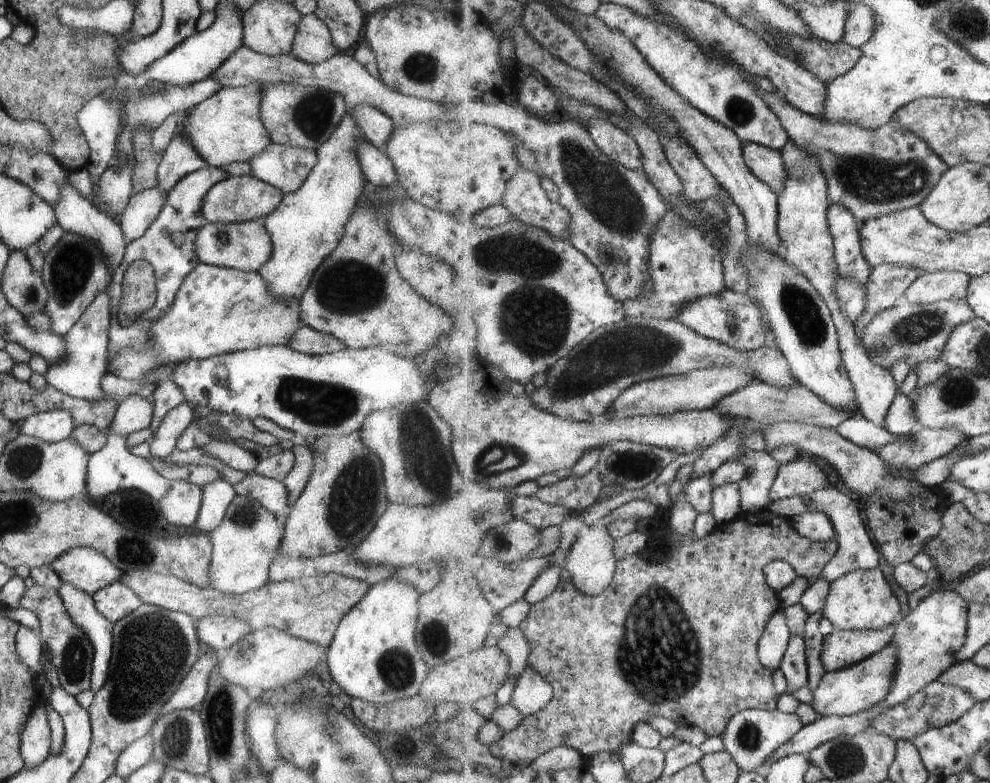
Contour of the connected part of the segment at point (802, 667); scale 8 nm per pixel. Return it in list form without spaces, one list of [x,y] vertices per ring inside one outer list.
[[[793,633],[790,643],[780,664],[783,676],[788,680],[788,692],[794,693],[808,686],[808,660],[804,637]]]

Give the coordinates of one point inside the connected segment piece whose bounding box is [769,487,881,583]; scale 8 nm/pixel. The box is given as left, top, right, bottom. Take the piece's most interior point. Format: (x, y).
(857, 550)

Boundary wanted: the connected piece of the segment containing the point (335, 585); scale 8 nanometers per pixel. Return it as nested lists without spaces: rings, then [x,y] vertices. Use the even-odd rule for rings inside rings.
[[[125,571],[117,581],[130,588],[142,603],[181,611],[193,620],[215,614],[239,617],[253,630],[273,627],[313,644],[327,648],[333,638],[340,618],[367,592],[370,587],[362,580],[337,573],[319,573],[308,577],[297,577],[287,581],[269,582],[258,589],[240,595],[232,595],[217,589],[200,589],[173,575],[162,575],[151,571]]]

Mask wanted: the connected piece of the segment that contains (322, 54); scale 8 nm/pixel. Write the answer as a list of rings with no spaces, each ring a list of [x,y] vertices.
[[[315,13],[300,15],[289,54],[304,63],[317,64],[339,52],[330,42],[328,28]]]

